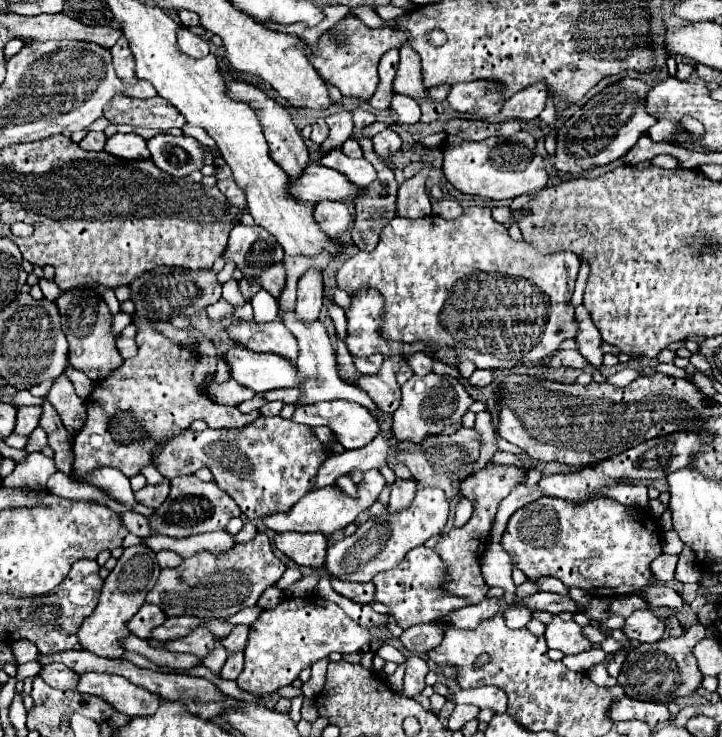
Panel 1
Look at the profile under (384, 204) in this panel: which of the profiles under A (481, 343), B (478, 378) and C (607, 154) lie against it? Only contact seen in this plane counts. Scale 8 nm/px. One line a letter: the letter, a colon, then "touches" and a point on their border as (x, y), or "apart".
A: touches (379, 236)
B: apart
C: apart

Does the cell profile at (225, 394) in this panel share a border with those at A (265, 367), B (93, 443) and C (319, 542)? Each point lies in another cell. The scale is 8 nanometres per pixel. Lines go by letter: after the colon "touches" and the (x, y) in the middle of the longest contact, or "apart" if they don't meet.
A: touches (242, 383)
B: touches (216, 401)
C: apart

